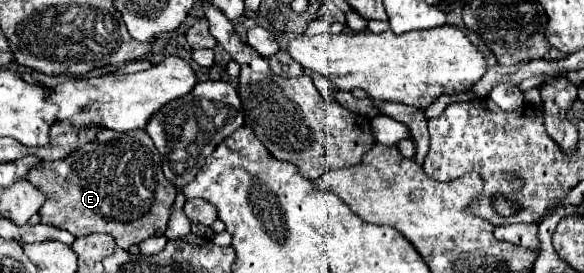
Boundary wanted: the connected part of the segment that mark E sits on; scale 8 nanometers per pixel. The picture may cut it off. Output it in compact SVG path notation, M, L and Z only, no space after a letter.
M107 129L77 153L33 167L27 179L47 197L39 209L41 223L67 229L75 237L107 233L121 249L163 235L177 197L177 189L165 179L159 153L145 129L125 133Z

